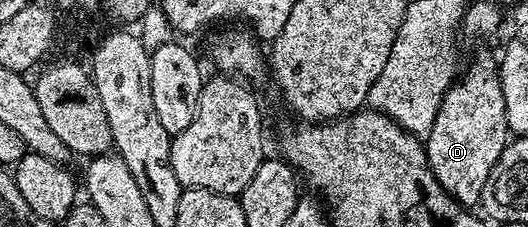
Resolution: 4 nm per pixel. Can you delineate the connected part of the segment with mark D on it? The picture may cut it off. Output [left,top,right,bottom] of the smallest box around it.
[424,54,510,208]

